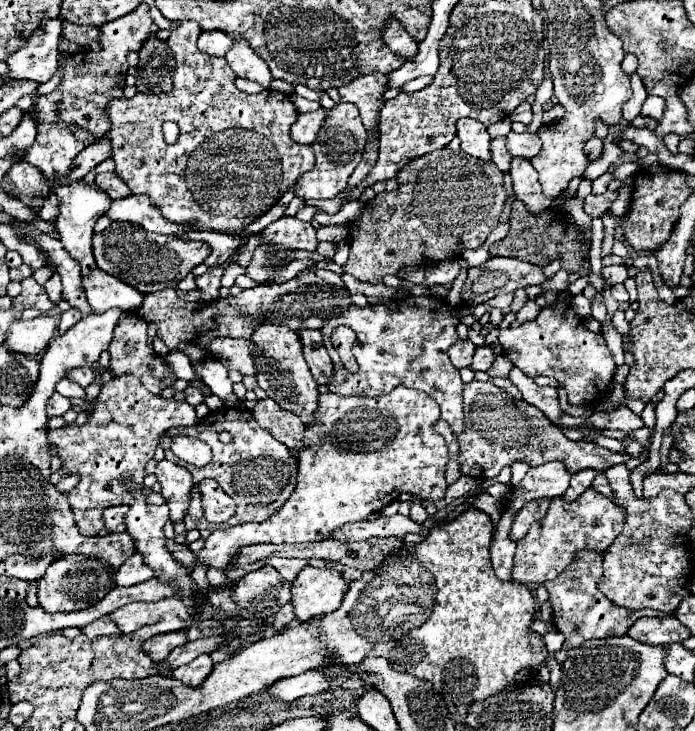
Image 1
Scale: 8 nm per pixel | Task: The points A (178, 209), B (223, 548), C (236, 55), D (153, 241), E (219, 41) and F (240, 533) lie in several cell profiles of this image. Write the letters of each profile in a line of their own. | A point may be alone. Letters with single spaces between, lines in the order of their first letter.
A
B F
C
D
E

